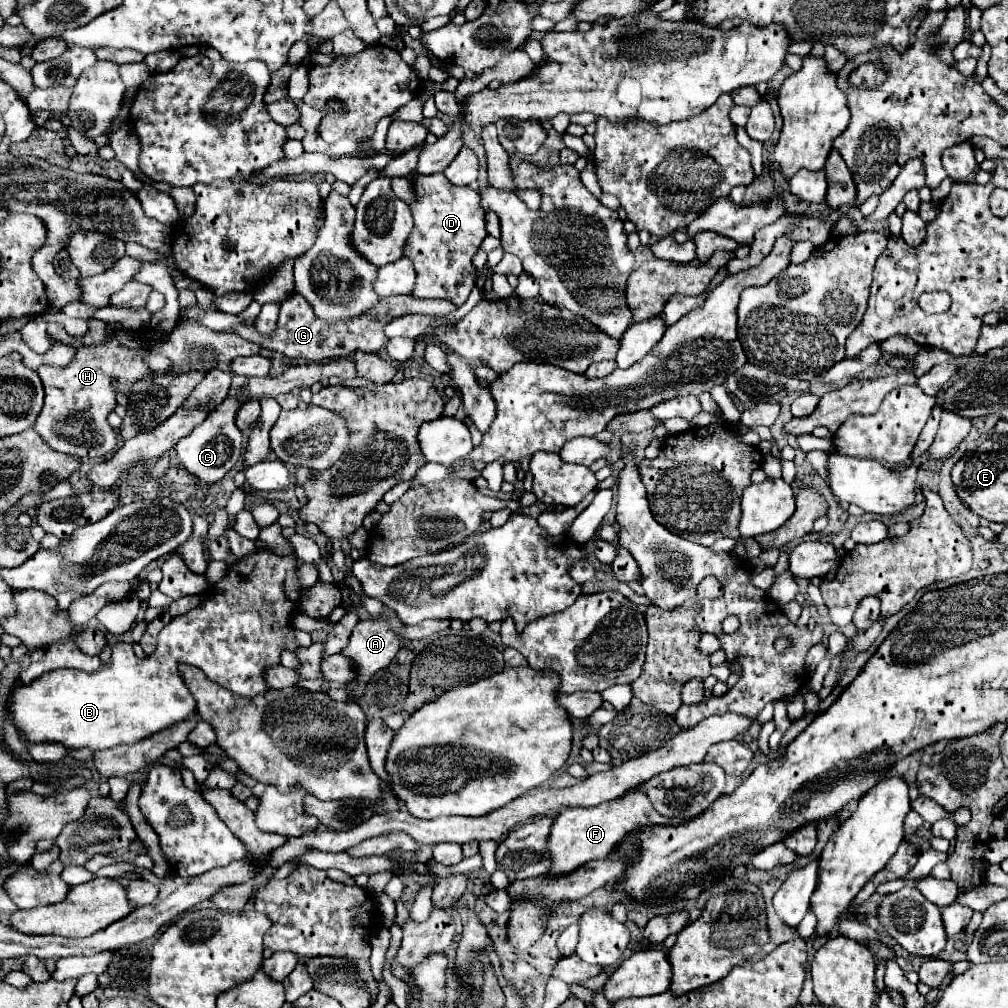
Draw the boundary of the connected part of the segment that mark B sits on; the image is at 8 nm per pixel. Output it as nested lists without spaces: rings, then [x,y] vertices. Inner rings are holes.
[[[258,548],[246,558],[240,558],[232,564],[226,574],[204,594],[200,606],[192,608],[190,612],[172,618],[158,634],[158,646],[152,656],[140,660],[132,646],[126,642],[112,644],[112,658],[106,666],[100,666],[94,674],[84,670],[52,670],[42,674],[30,686],[14,688],[14,698],[8,704],[14,724],[24,736],[32,742],[60,742],[66,748],[90,748],[90,750],[108,750],[120,744],[136,744],[154,736],[156,732],[170,728],[172,724],[180,724],[180,720],[190,720],[196,714],[194,698],[190,696],[188,686],[178,670],[180,664],[196,666],[212,680],[214,684],[242,696],[242,698],[256,698],[268,690],[266,684],[266,670],[280,664],[282,650],[296,652],[300,648],[290,620],[300,606],[302,590],[298,588],[298,556],[292,550],[288,556],[280,556],[268,548]]]

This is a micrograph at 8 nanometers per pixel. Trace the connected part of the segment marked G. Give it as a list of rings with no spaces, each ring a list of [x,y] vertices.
[[[296,294],[290,296],[288,300],[284,300],[280,304],[280,316],[276,322],[276,332],[272,336],[264,336],[262,332],[256,332],[254,326],[244,324],[238,316],[234,314],[226,314],[220,310],[204,310],[204,308],[190,308],[186,312],[182,312],[182,318],[194,318],[200,320],[204,326],[216,330],[216,332],[234,332],[246,340],[254,340],[258,344],[262,344],[264,348],[272,350],[272,352],[280,352],[288,358],[304,358],[308,362],[322,362],[322,360],[332,360],[332,358],[348,358],[352,352],[356,350],[364,350],[364,352],[378,352],[388,338],[382,332],[382,326],[392,320],[394,316],[404,316],[404,314],[438,314],[444,316],[448,312],[454,310],[454,304],[446,302],[446,300],[420,300],[414,296],[390,296],[390,298],[380,298],[372,310],[368,310],[368,314],[358,316],[356,320],[350,320],[348,324],[324,324],[324,320],[320,320],[314,312],[312,306],[308,304],[308,300],[304,300],[304,296]]]

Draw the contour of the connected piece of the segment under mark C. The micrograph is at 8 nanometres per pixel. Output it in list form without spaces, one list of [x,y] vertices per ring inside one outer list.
[[[234,376],[232,378],[232,386],[230,386],[230,392],[232,392],[232,400],[224,402],[220,408],[216,408],[200,426],[196,426],[188,436],[184,436],[178,444],[176,444],[176,454],[178,454],[178,460],[180,464],[196,478],[196,480],[202,480],[206,482],[208,486],[214,486],[218,484],[240,460],[240,454],[242,454],[242,434],[240,430],[236,428],[234,424],[234,414],[236,410],[242,406],[238,400],[236,400],[236,394],[238,394],[238,388],[242,384],[246,384],[246,376]]]

